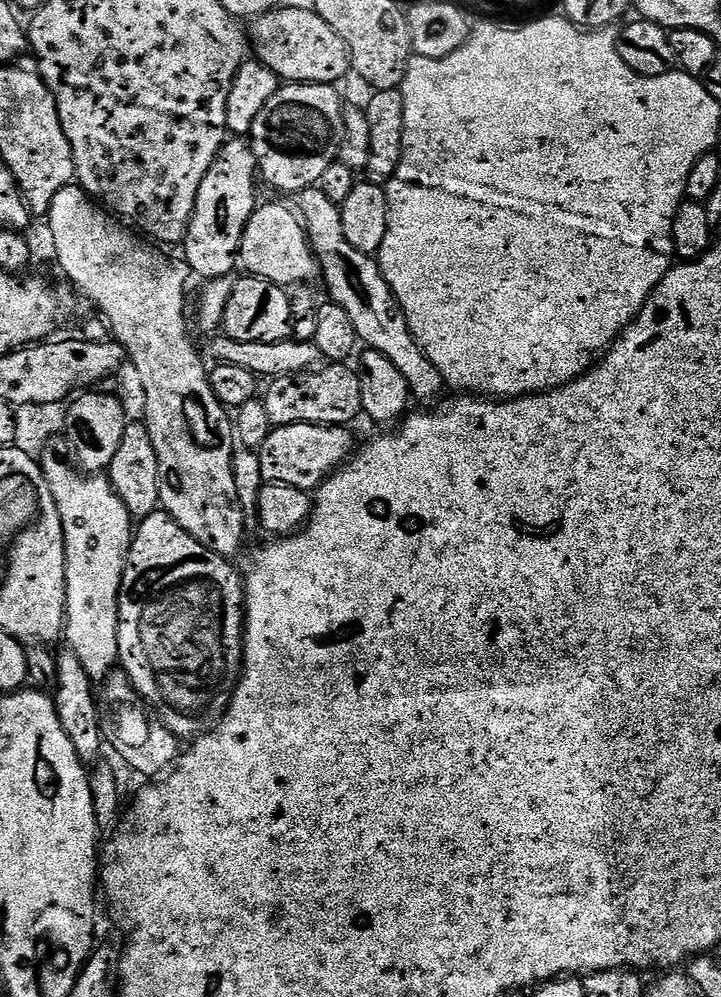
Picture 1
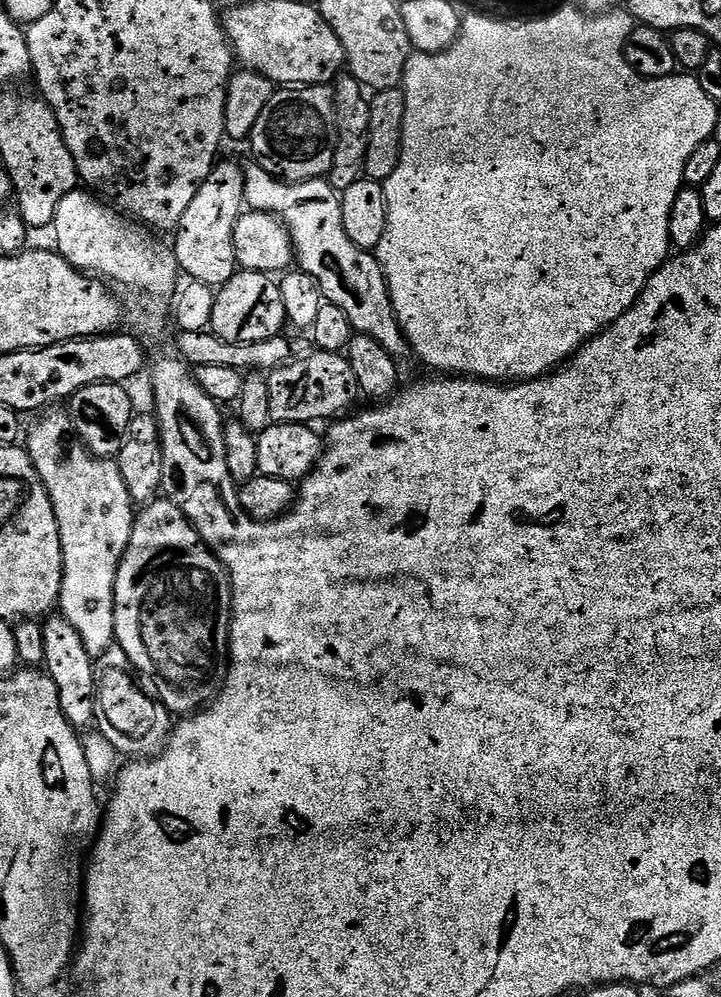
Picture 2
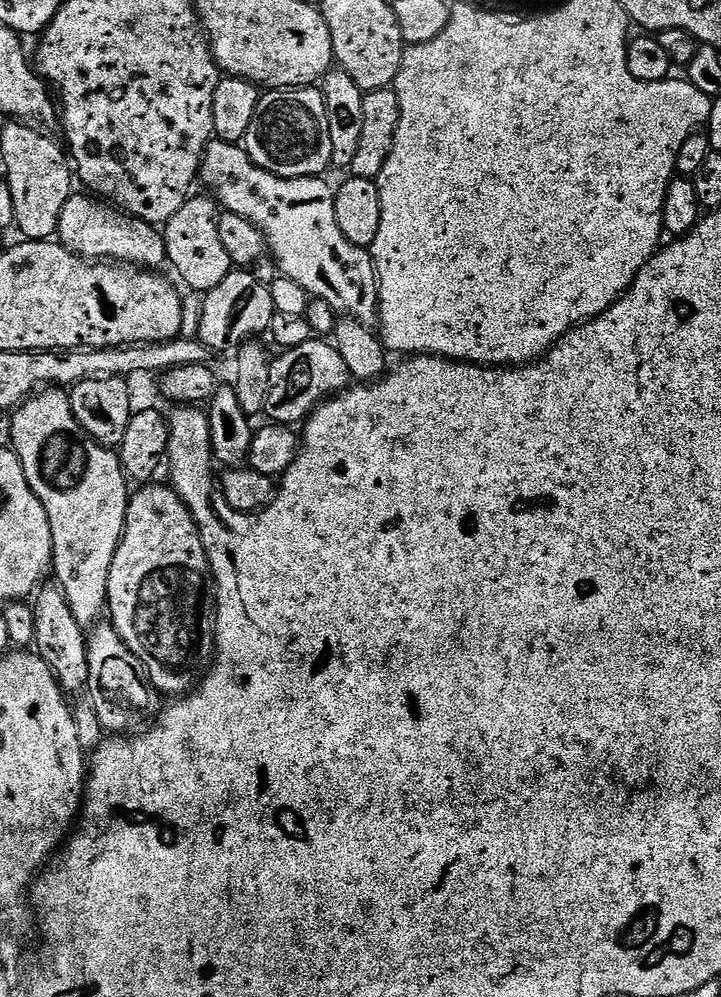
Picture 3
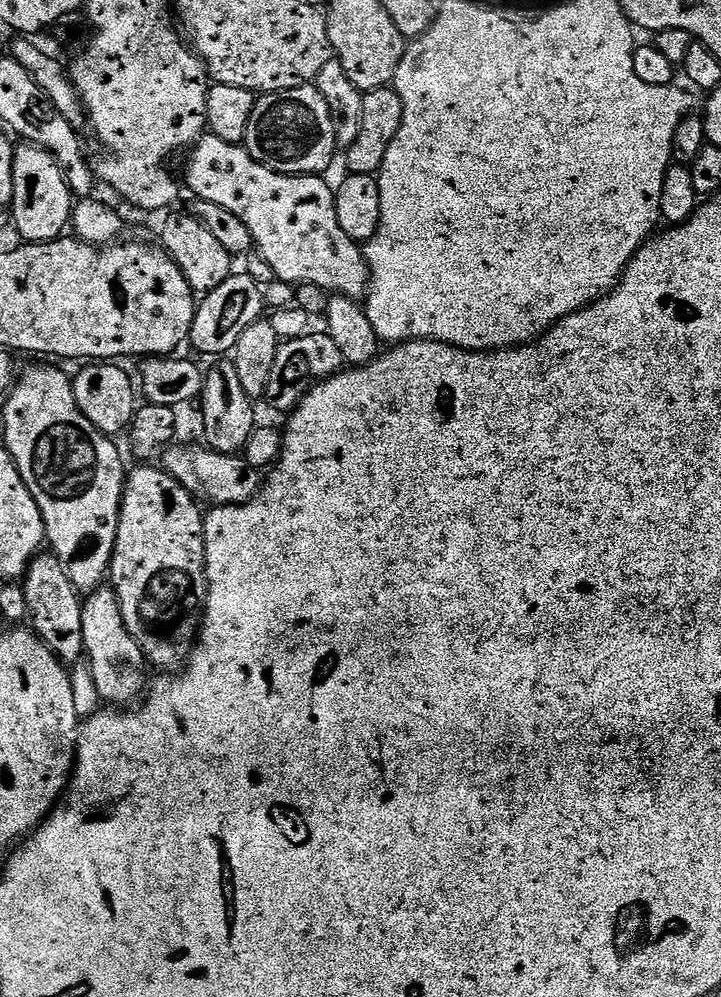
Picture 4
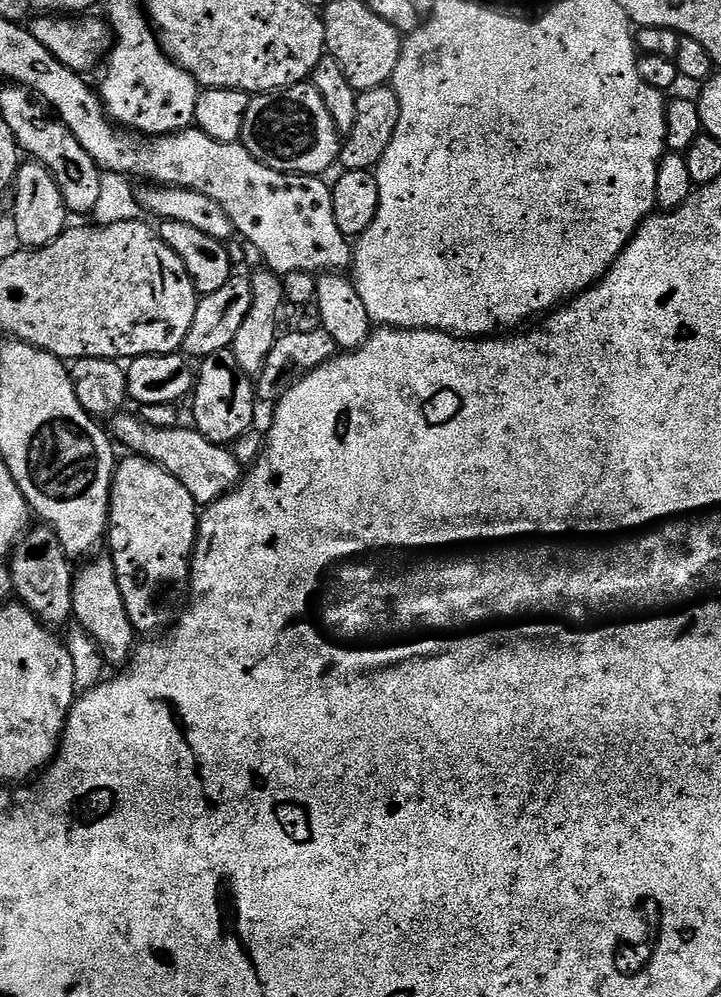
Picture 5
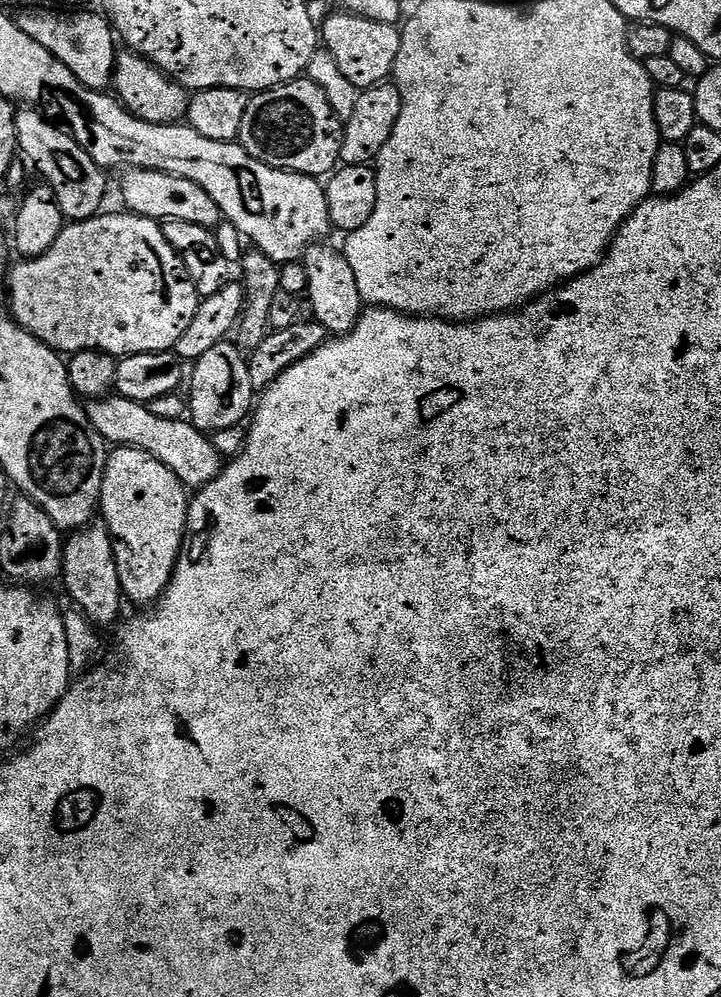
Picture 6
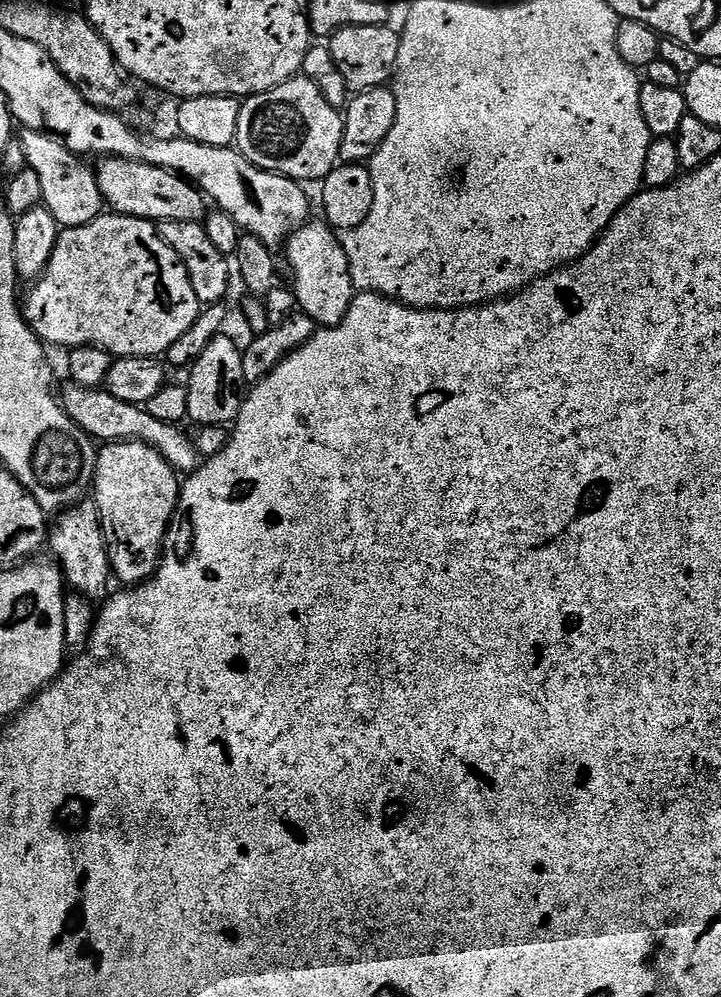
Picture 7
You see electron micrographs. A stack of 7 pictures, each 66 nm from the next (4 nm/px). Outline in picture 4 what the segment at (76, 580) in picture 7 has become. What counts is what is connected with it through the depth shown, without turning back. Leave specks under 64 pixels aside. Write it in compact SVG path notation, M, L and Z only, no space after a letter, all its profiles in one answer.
M111 586L97 587L83 597L82 605L82 638L86 663L92 672L101 701L108 706L135 705L145 695L150 680L149 669L138 642L134 642L130 630L126 630L116 591Z

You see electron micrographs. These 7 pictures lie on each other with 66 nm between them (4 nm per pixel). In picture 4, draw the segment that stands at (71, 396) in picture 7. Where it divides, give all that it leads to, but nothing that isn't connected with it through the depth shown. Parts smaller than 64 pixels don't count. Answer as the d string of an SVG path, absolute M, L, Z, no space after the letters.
M172 446L163 453L162 467L177 482L192 493L197 501L209 500L209 505L223 506L226 504L246 504L260 493L262 472L252 468L236 454L214 452L207 446L201 448L176 448Z

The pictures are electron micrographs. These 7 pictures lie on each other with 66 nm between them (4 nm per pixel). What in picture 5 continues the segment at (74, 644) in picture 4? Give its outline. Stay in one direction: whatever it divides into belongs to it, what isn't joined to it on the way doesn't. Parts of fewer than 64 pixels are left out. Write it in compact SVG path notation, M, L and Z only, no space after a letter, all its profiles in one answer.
M47 526L29 527L16 542L10 553L6 567L12 575L15 599L28 608L40 620L49 626L67 625L73 619L72 614L72 578L74 575L70 557L64 553L62 542Z

